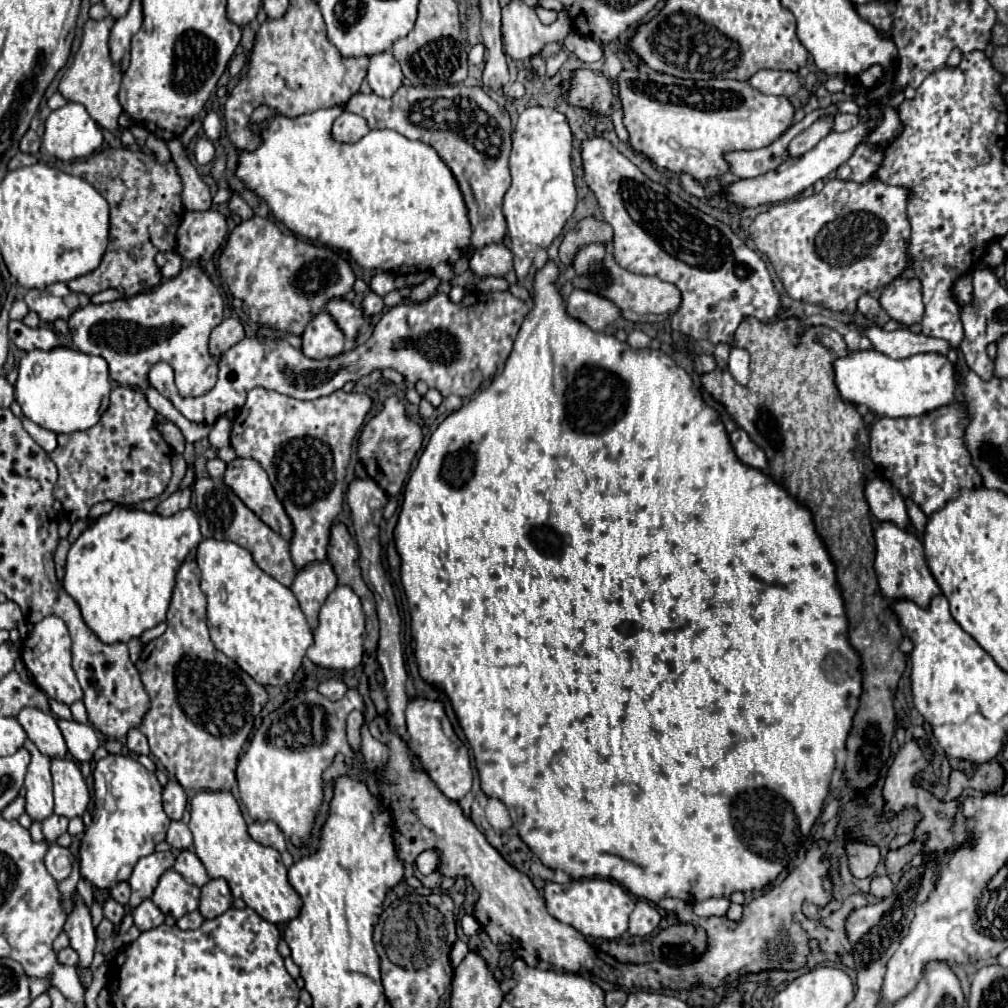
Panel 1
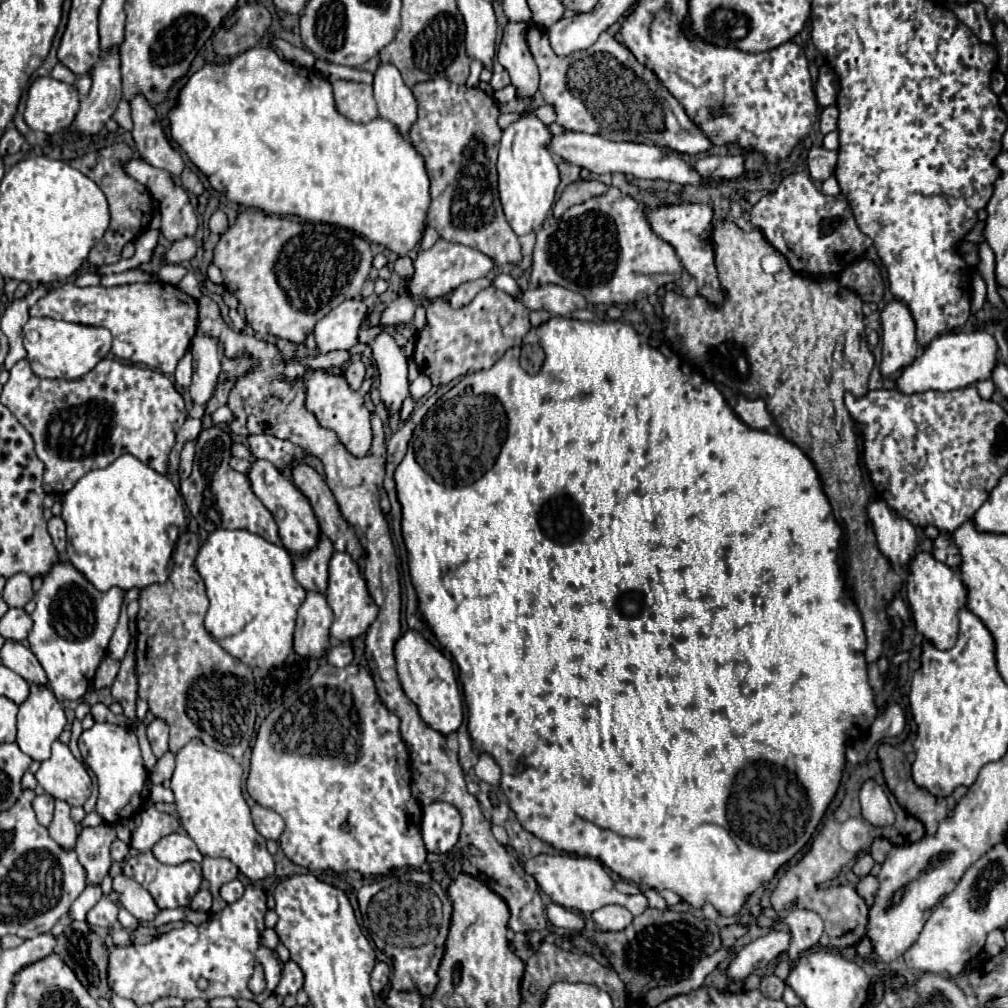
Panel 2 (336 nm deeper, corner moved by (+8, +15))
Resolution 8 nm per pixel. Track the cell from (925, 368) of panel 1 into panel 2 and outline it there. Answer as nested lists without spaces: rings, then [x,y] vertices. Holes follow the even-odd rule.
[[[985,330],[975,332],[949,332],[935,338],[915,362],[901,370],[897,378],[897,388],[903,394],[915,394],[925,390],[957,390],[973,386],[979,380],[991,378],[997,364],[997,344],[995,338]]]

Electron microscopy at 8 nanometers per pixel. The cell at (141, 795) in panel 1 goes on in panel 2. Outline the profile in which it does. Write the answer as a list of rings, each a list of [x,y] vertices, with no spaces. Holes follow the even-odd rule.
[[[95,722],[89,730],[83,730],[79,736],[79,752],[83,762],[95,772],[99,784],[99,800],[95,810],[103,816],[105,822],[113,824],[123,818],[135,816],[143,806],[143,784],[147,770],[141,760],[141,750],[137,736],[131,726],[117,726],[109,722]]]

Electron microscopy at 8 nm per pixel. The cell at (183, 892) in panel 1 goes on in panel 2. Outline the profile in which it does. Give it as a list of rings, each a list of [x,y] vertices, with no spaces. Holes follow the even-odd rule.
[[[137,852],[129,860],[125,860],[123,874],[127,878],[143,884],[143,888],[147,888],[147,892],[151,892],[153,900],[157,902],[157,906],[161,910],[163,908],[189,906],[191,898],[195,896],[195,892],[201,886],[201,864],[183,862],[183,864],[177,864],[177,866],[167,866],[167,864],[161,864],[151,852]]]

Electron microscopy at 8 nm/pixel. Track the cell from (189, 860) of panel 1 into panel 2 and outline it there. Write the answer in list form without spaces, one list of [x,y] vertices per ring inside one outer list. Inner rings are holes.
[[[173,832],[169,836],[163,836],[151,848],[151,852],[163,864],[183,864],[183,862],[189,862],[189,860],[193,860],[193,862],[203,860],[195,842],[183,832]]]

